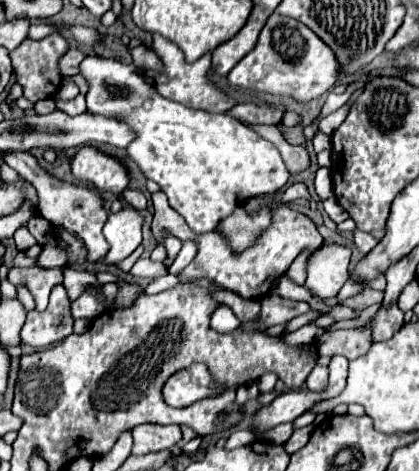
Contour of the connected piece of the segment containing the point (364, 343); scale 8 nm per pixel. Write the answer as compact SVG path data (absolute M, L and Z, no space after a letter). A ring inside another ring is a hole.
M366 324L362 328L324 332L318 340L318 354L320 356L342 354L348 360L354 360L362 356L362 352L368 352L370 346L372 346L372 328L370 324Z

